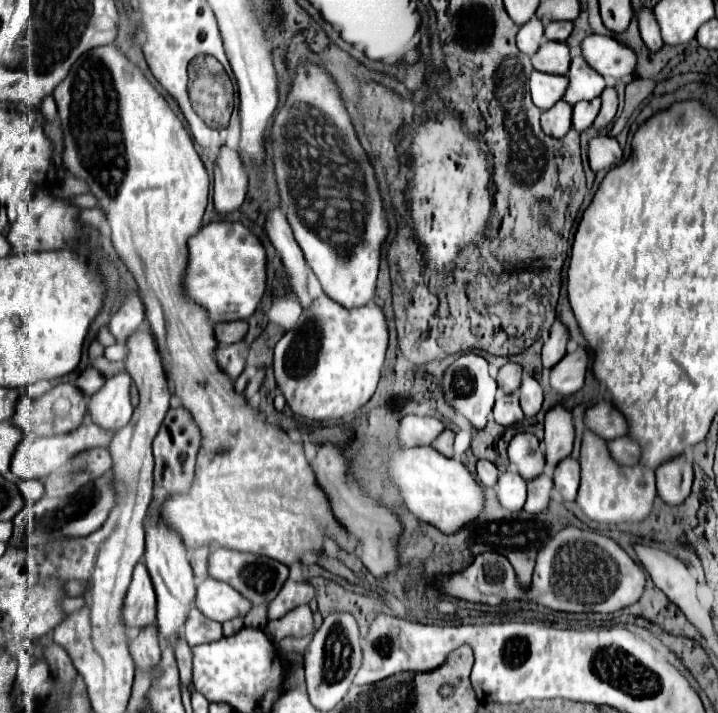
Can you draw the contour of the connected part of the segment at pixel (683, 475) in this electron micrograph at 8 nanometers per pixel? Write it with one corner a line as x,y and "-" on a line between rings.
678,456
670,462
664,462
656,470
656,488
658,496
668,506
678,506
690,496
692,488
692,466
684,456

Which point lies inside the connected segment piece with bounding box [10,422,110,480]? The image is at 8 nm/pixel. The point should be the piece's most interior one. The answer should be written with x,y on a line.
35,457

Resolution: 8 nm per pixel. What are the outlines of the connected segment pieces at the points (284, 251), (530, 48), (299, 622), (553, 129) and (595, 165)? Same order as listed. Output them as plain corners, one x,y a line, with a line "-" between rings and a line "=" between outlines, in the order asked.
274,208
268,214
266,232
268,232
268,238
274,244
282,264
284,264
284,272
286,272
288,286
290,286
292,294
298,298
298,302
302,304
304,310
310,310
312,302
314,302
314,298
308,290
310,268
308,268
306,258
304,258
298,242
294,240
292,228
290,228
290,224
288,224
288,220
280,208
=
536,16
530,18
524,26
520,26
520,32
518,32
516,42
518,42
518,48
524,54
532,56
540,48
542,40
544,40
544,26
542,26
542,22
=
298,606
290,610
284,618
270,620
264,628
264,632
274,640
282,640
284,636
306,636
314,630
312,626
312,612
308,606
=
556,102
552,108
542,112
542,130
554,138
562,138
572,126
572,106
=
596,136
588,144
588,158
590,168
594,172
598,170
610,170
622,162
622,148
614,138
608,136

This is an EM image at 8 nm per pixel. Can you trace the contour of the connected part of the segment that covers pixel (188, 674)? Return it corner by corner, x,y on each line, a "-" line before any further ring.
182,638
182,642
176,642
174,652
176,652
178,668
180,668
180,682
188,690
188,686
192,684
192,650
186,644
186,640

